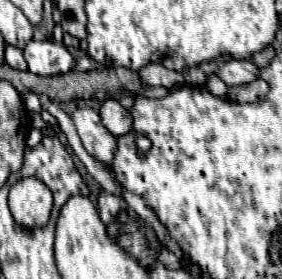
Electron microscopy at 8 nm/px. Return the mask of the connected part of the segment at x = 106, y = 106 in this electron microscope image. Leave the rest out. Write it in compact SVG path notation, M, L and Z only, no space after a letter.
M107 99L103 105L101 105L101 111L99 111L101 119L103 119L103 125L115 135L115 137L121 137L125 133L129 133L133 129L133 117L129 111L123 109L123 105L115 99Z

